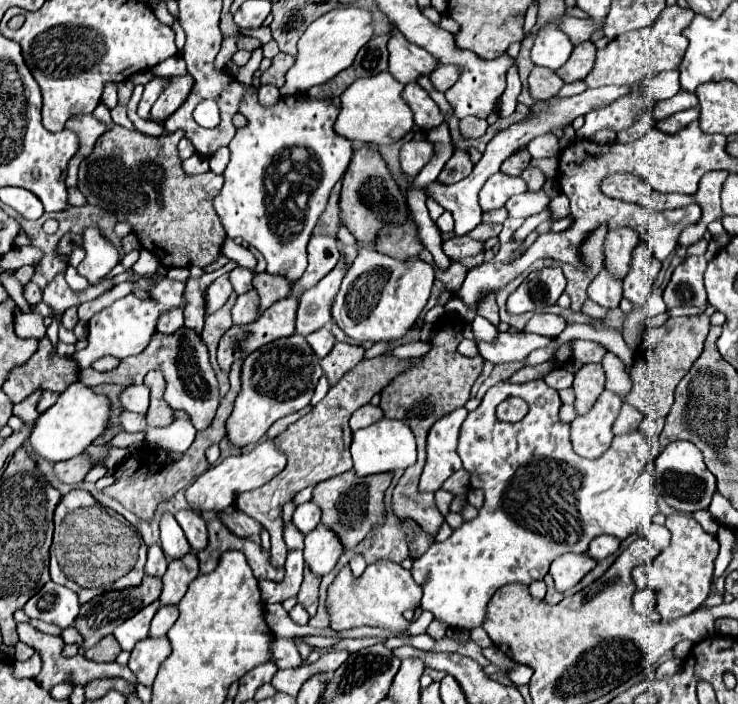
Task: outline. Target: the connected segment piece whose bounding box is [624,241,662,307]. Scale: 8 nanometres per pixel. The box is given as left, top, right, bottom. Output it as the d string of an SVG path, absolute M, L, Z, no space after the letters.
M640 241L634 251L632 251L632 261L630 261L630 271L624 277L624 297L634 303L634 307L640 307L652 287L654 277L662 269L662 263L654 257L652 249Z

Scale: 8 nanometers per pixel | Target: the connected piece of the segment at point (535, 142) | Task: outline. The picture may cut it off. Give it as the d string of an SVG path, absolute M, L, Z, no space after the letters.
M547 133L533 139L528 145L527 149L531 158L555 157L559 155L559 140L552 133Z

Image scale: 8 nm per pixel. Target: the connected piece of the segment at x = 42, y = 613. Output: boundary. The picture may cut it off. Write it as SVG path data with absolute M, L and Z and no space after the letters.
M48 581L34 597L28 599L24 611L28 617L54 623L58 627L72 627L80 609L78 597L64 585Z

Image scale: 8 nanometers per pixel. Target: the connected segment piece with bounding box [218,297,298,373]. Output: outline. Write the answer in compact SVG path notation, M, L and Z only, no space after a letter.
M286 297L276 303L272 303L256 321L246 323L246 325L232 325L220 339L218 345L218 365L224 373L230 373L234 361L244 361L252 351L268 345L270 341L290 337L294 333L294 319L296 319L296 309L298 309L298 299L296 297Z

